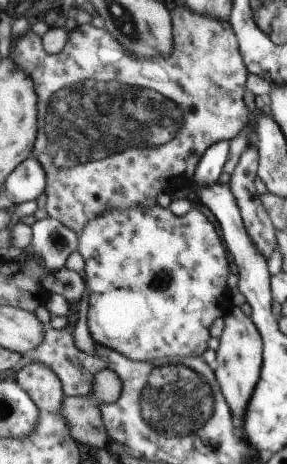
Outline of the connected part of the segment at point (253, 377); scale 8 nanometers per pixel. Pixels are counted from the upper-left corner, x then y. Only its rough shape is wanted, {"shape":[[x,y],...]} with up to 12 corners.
{"shape":[[241,307],[223,315],[214,371],[244,417],[263,365],[263,340]]}

